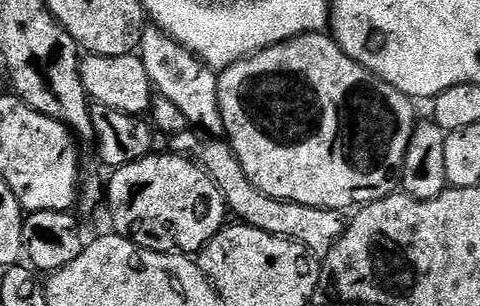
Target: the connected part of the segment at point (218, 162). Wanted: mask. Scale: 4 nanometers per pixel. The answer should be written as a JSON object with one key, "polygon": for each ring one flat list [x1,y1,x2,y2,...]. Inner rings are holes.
{"polygon":[[177,132,169,144,168,151,174,156,184,156,185,159,198,164,217,183,225,199,226,209,232,215,234,212,237,215,234,217,242,224,249,224,267,234,281,236,284,240,298,240,300,244,310,248,318,258,328,257,345,232,347,220,346,217,341,217,344,215,340,211,276,200,260,192,247,178,233,147,224,139,200,136,197,132]]}

